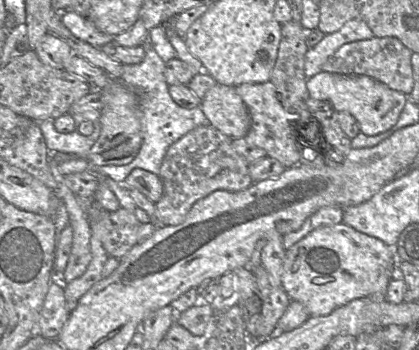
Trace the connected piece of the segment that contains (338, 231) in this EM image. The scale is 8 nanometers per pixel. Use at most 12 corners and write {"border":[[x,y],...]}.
{"border":[[341,222],[287,250],[311,317],[401,278],[394,249]]}

